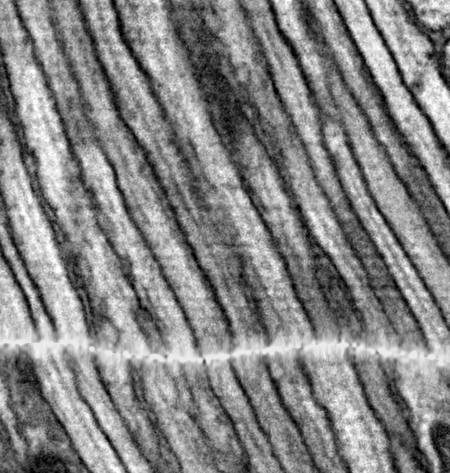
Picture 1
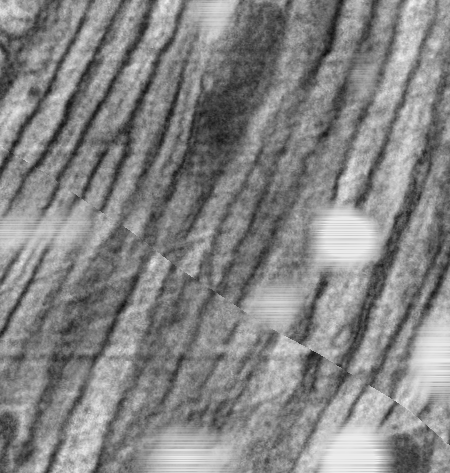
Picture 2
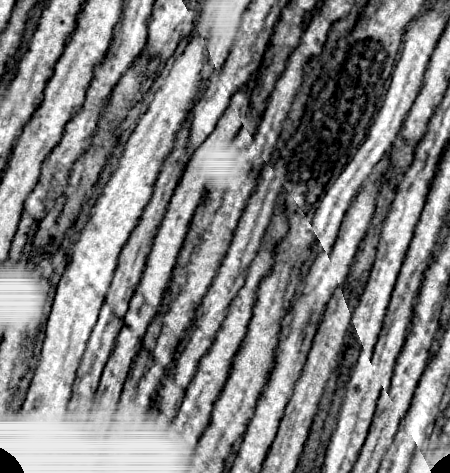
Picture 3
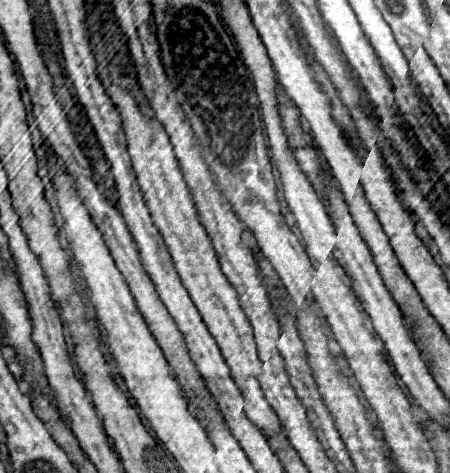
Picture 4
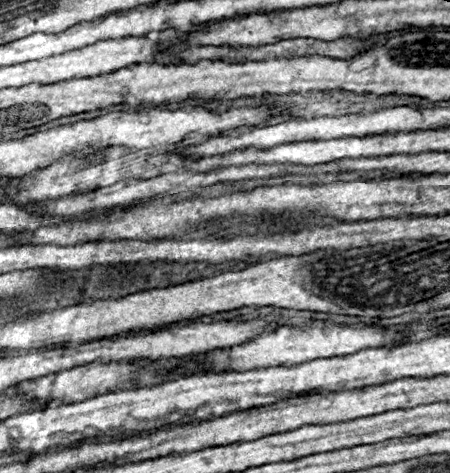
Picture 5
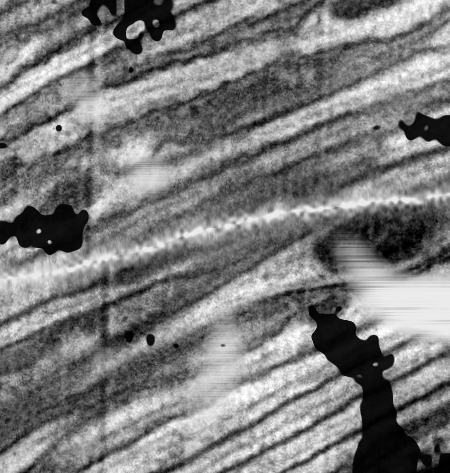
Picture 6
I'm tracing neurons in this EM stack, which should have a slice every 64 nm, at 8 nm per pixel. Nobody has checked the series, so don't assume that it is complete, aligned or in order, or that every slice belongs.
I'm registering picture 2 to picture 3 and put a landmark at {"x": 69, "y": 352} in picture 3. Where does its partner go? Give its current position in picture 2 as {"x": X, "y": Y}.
{"x": 242, "y": 418}

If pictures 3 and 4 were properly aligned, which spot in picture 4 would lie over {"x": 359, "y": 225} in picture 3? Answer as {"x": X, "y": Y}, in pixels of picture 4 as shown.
{"x": 312, "y": 142}

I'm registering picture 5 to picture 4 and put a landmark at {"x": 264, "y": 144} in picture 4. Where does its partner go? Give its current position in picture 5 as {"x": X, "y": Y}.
{"x": 321, "y": 309}

